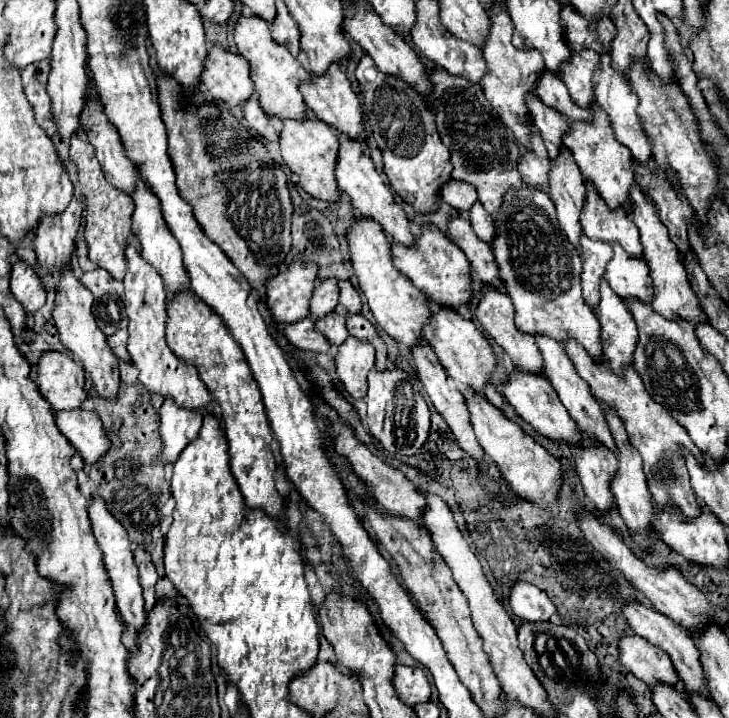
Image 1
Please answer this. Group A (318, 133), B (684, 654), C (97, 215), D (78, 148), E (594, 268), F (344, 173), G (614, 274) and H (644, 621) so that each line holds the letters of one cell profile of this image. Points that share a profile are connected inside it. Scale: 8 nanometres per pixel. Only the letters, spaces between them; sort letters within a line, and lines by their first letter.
A
B H
C D
E
F
G

